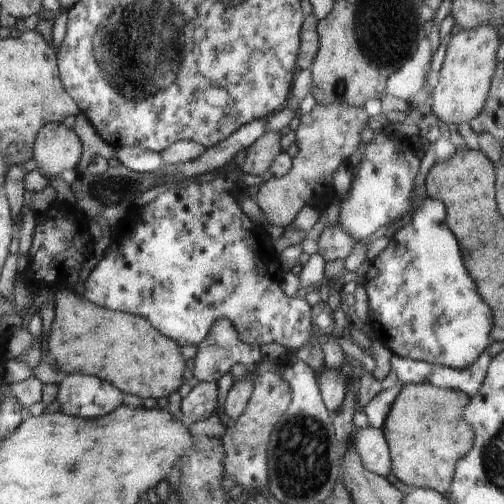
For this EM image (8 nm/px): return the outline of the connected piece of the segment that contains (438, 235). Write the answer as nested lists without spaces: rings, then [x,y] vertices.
[[[426,196],[400,230],[389,238],[386,249],[371,260],[363,284],[368,294],[368,324],[385,347],[397,351],[402,359],[464,370],[483,356],[492,330],[492,310],[479,294],[475,280],[468,274],[460,256],[458,238],[448,229],[447,206]]]

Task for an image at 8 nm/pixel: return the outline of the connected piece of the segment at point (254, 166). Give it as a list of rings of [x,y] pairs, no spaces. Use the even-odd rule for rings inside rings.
[[[279,132],[262,134],[250,148],[247,149],[246,159],[241,165],[242,172],[261,176],[271,169],[278,154],[285,150],[280,144]]]

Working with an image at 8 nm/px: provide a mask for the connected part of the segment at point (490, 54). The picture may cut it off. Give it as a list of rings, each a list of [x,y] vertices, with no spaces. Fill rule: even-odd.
[[[479,26],[470,30],[455,30],[447,45],[446,56],[439,71],[436,88],[430,95],[431,112],[442,122],[450,124],[470,123],[483,112],[495,75],[498,34],[492,26]]]

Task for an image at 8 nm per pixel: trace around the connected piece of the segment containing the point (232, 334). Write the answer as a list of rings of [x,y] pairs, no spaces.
[[[220,319],[210,335],[198,345],[191,376],[199,382],[218,383],[236,364],[252,365],[261,362],[260,347],[244,344],[230,320]]]

